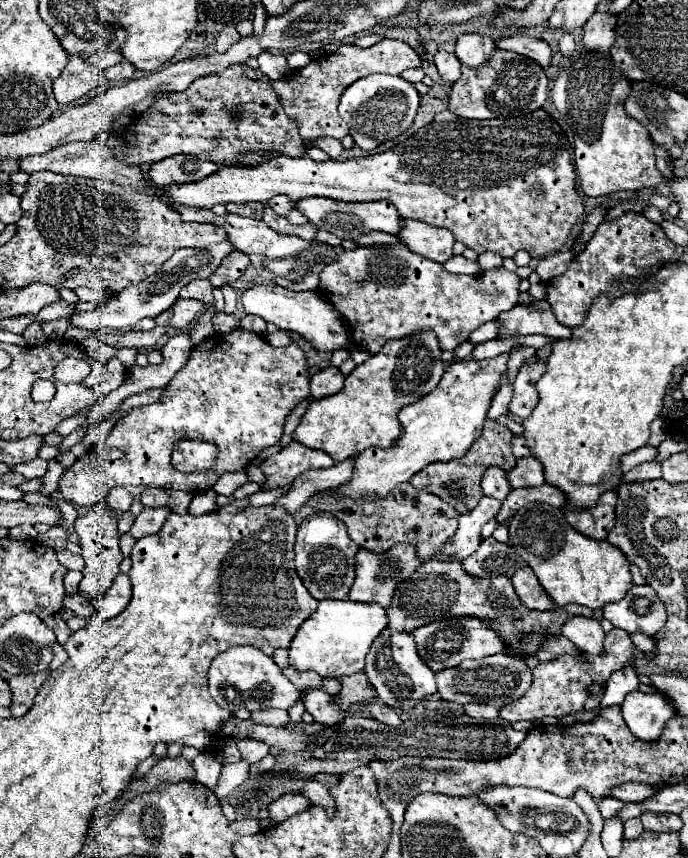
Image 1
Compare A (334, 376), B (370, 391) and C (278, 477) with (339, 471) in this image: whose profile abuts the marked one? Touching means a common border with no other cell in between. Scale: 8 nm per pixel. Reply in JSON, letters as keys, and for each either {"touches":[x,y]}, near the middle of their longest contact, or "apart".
{"A":"apart","B":{"touches":[344,460]},"C":{"touches":[310,470]}}

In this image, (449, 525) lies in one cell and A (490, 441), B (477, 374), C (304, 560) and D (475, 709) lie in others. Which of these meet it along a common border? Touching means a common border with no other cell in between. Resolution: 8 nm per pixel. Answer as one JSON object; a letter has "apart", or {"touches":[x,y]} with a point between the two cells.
{"A":{"touches":[436,495]},"B":{"touches":[360,500]},"C":{"touches":[340,521]},"D":"apart"}

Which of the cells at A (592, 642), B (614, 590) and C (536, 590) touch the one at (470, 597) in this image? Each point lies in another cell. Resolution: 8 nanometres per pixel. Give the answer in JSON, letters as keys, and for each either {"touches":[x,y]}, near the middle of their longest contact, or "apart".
{"A":{"touches":[571,616]},"B":{"touches":[576,603]},"C":{"touches":[523,603]}}

